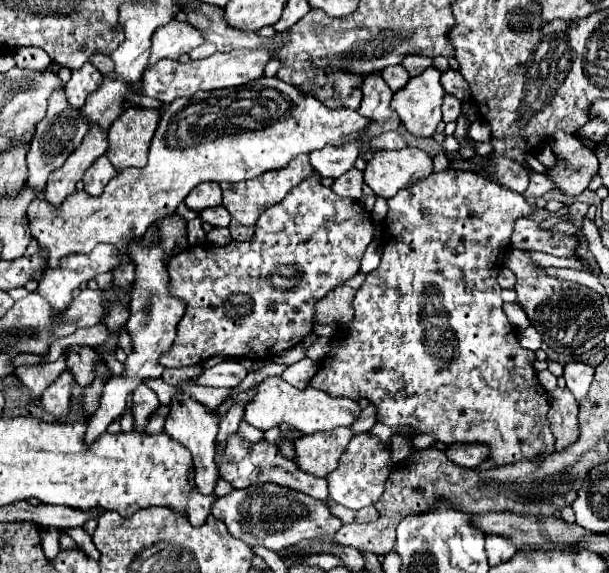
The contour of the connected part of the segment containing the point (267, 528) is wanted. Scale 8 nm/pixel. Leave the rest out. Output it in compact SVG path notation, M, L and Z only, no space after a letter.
M262 483L258 487L248 487L244 491L234 489L228 495L218 497L212 507L212 515L226 523L232 537L244 541L250 547L262 545L276 553L304 539L332 535L332 531L338 531L342 525L340 519L336 519L328 511L326 501L316 501L300 491L272 485L272 483L266 483L266 485Z

